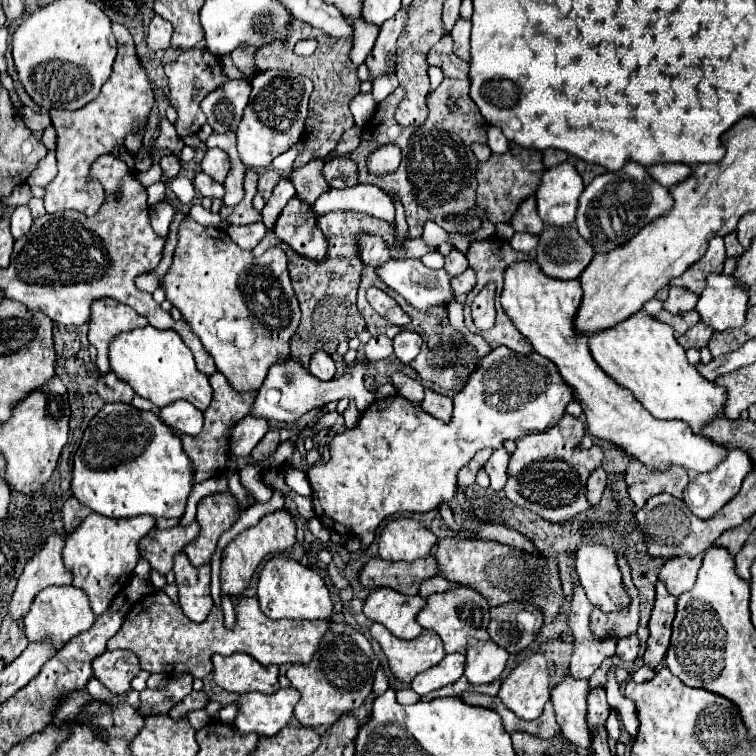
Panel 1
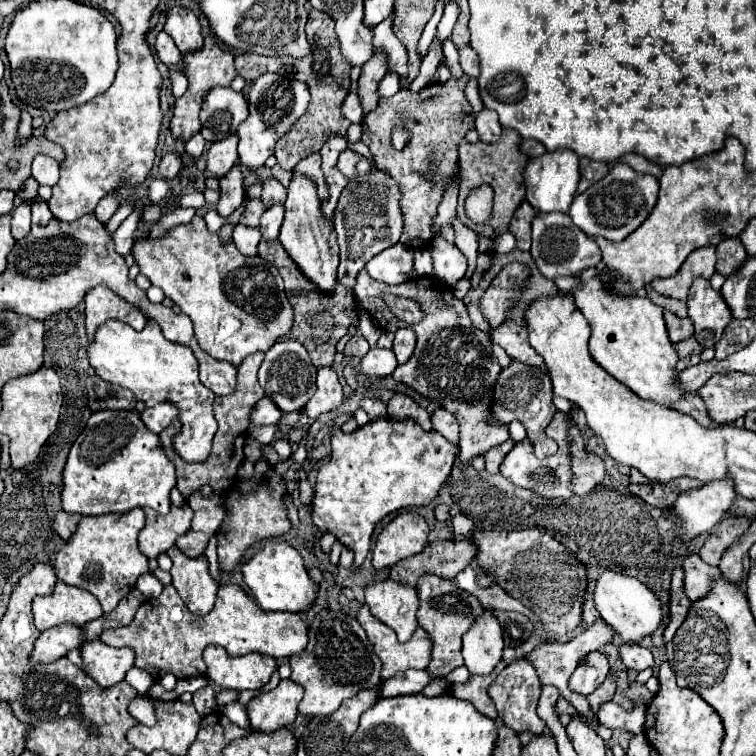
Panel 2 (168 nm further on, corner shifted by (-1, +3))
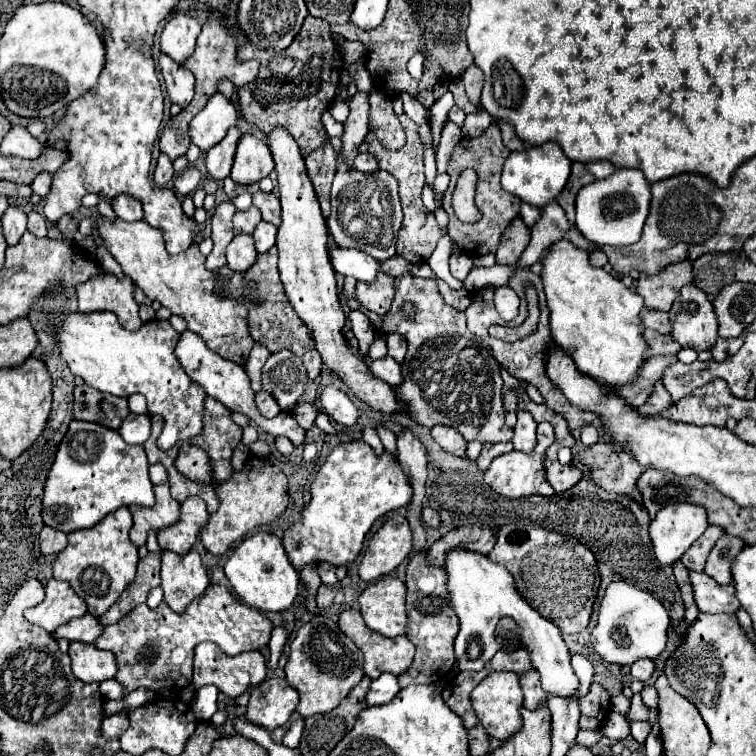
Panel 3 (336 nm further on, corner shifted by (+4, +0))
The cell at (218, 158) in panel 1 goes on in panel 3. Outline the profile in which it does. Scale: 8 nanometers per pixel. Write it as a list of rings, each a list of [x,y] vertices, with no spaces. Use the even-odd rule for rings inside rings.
[[[233,128],[223,138],[223,144],[217,144],[215,148],[211,148],[207,152],[205,168],[213,180],[225,180],[229,176],[229,170],[233,166],[233,154],[235,154],[239,138],[241,138],[241,132],[237,128]]]

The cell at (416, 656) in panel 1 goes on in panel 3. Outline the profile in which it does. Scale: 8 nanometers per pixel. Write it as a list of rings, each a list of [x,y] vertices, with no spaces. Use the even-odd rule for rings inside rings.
[[[345,608],[339,616],[339,626],[341,630],[361,648],[363,656],[365,656],[365,664],[363,664],[363,670],[369,678],[379,678],[383,672],[391,672],[391,674],[401,674],[405,672],[411,662],[413,662],[413,656],[415,656],[415,646],[411,644],[411,640],[403,634],[403,636],[397,636],[397,638],[387,638],[387,636],[381,636],[379,632],[373,632],[371,628],[365,626],[363,622],[363,616],[359,610],[355,608]]]

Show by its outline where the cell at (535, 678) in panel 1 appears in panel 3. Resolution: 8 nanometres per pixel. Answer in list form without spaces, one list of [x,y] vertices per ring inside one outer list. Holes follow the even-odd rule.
[[[491,672],[479,686],[471,692],[473,710],[479,716],[481,724],[487,728],[487,734],[497,740],[507,740],[509,736],[521,730],[521,706],[523,706],[523,690],[519,684],[519,674],[515,672]]]

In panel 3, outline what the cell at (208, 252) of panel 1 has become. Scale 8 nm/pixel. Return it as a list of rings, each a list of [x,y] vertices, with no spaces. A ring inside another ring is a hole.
[[[101,218],[97,230],[113,258],[121,264],[123,272],[129,274],[149,300],[157,300],[173,314],[179,314],[187,322],[187,328],[201,336],[203,342],[221,358],[245,364],[251,348],[255,346],[255,340],[249,334],[247,314],[251,308],[259,306],[259,300],[255,286],[245,282],[243,272],[235,272],[227,264],[217,270],[207,270],[205,256],[199,252],[199,244],[195,240],[179,256],[167,254],[163,232],[147,226],[145,220],[109,222]]]

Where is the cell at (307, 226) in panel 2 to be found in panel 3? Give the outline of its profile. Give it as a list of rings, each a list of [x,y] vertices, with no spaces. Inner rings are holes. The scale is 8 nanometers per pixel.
[[[277,128],[273,134],[267,136],[267,140],[275,160],[277,182],[281,192],[283,222],[277,232],[277,248],[279,248],[279,272],[281,272],[281,282],[285,286],[285,294],[293,304],[297,316],[311,328],[313,338],[317,342],[317,350],[321,352],[325,366],[337,372],[337,376],[355,392],[355,396],[371,404],[375,410],[395,412],[403,408],[395,400],[395,390],[385,382],[379,382],[371,374],[369,364],[363,360],[363,356],[359,356],[359,352],[353,352],[345,346],[345,336],[341,334],[341,328],[345,326],[345,312],[337,300],[335,272],[331,268],[331,258],[327,248],[329,230],[321,214],[319,200],[315,196],[315,188],[305,170],[303,156],[299,154],[299,146],[295,144],[293,136],[283,128]]]

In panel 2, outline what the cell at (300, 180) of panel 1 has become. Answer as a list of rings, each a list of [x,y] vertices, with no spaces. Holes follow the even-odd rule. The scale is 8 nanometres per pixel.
[[[312,153],[312,155],[308,155],[306,159],[302,159],[302,161],[296,165],[294,171],[312,177],[312,179],[316,181],[316,185],[318,185],[318,197],[320,197],[322,201],[326,201],[326,199],[328,199],[328,183],[326,183],[326,177],[324,177],[322,169],[320,169],[320,163],[322,163],[320,153]]]

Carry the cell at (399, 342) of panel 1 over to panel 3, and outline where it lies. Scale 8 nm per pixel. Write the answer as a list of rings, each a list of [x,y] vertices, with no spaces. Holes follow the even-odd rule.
[[[387,334],[385,340],[387,340],[387,354],[393,356],[401,364],[405,358],[405,352],[407,352],[407,342],[399,334]]]

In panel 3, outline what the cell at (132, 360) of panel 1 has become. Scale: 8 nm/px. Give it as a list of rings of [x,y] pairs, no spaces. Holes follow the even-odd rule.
[[[113,312],[69,314],[57,332],[61,356],[69,364],[75,376],[81,376],[85,384],[99,392],[129,398],[139,392],[147,398],[149,414],[159,414],[165,420],[163,434],[157,440],[161,450],[173,448],[181,440],[191,440],[203,432],[205,392],[193,384],[183,372],[183,366],[175,358],[173,350],[179,340],[179,332],[173,330],[169,320],[145,322],[137,332],[125,330]]]

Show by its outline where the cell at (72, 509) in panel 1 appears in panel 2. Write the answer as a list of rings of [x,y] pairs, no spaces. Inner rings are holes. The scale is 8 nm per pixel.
[[[58,511],[58,515],[54,517],[54,531],[64,539],[64,541],[68,541],[70,537],[72,537],[72,533],[76,531],[76,525],[78,525],[78,521],[80,521],[82,517],[76,517],[76,515],[68,515],[68,513],[64,513],[64,511]]]

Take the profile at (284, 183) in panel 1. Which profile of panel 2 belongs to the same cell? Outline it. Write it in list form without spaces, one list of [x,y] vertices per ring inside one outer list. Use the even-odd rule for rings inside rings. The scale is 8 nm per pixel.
[[[274,205],[268,211],[264,211],[264,215],[260,217],[260,233],[266,241],[278,239],[278,231],[282,225],[282,217],[284,217],[284,207],[282,205]]]

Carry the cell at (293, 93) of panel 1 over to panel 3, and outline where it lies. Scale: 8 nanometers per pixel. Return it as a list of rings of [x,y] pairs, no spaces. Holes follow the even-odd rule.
[[[243,134],[231,168],[233,182],[253,184],[265,178],[271,170],[273,170],[273,158],[269,146],[253,134]]]

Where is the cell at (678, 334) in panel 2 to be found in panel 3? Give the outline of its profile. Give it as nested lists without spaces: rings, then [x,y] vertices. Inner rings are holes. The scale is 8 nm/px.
[[[645,330],[643,336],[649,342],[647,358],[659,356],[659,354],[677,354],[681,350],[681,344],[671,334],[661,334],[661,332],[655,332],[655,330]]]

